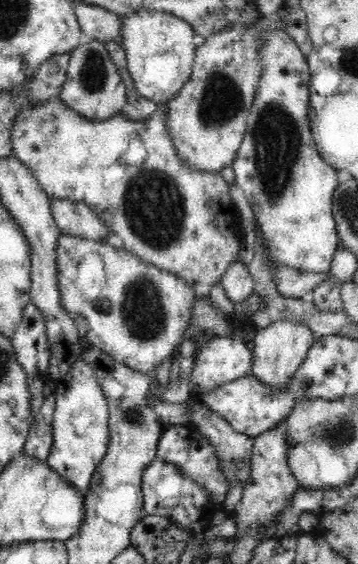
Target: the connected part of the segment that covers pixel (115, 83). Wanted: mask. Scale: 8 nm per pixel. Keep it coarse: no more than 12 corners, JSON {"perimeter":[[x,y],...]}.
{"perimeter":[[103,41],[71,51],[60,100],[91,120],[122,113],[126,85]]}

